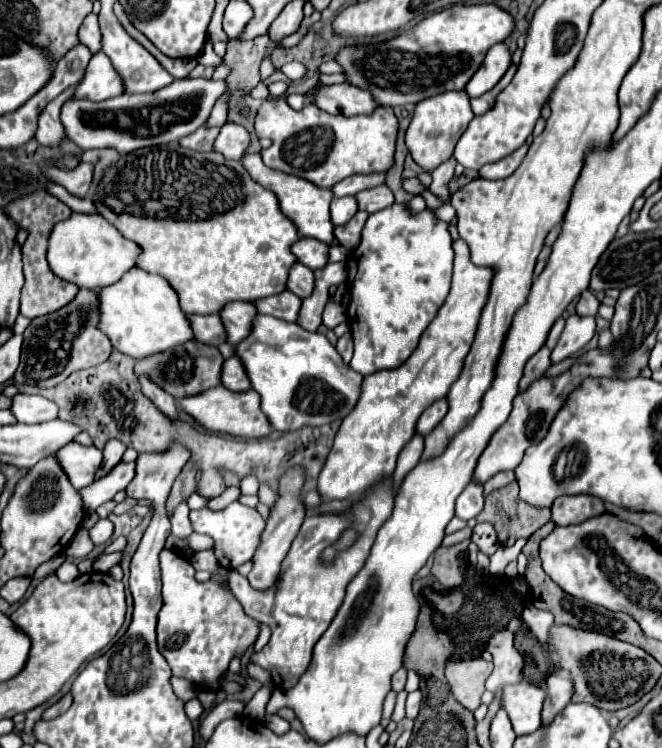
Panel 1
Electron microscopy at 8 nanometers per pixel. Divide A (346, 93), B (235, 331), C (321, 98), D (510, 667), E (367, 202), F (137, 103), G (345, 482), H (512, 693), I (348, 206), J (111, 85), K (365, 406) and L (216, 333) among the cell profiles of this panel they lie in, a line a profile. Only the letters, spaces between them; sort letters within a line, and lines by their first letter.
A C
B
D
E
F
G K
H
I
J
L

